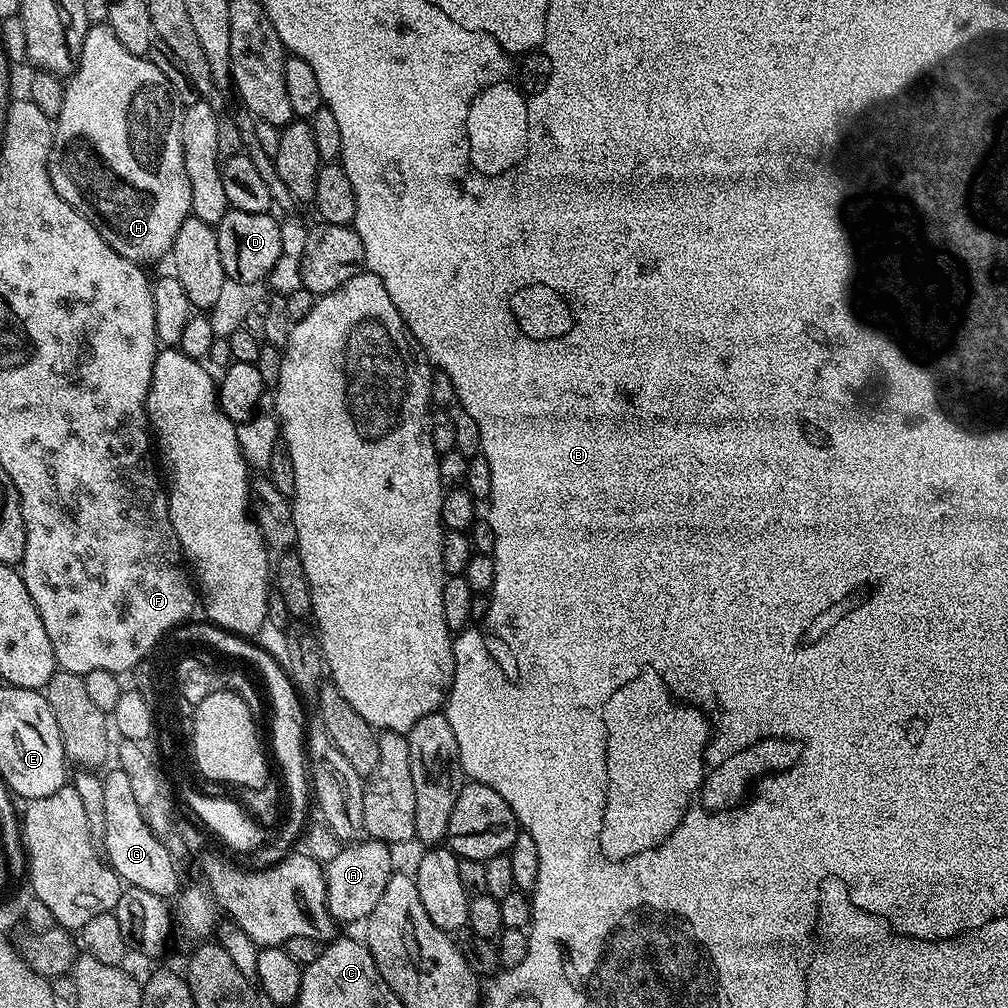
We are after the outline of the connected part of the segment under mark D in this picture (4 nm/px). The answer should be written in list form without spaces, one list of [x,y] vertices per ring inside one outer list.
[[[229,207],[222,222],[215,225],[218,238],[218,253],[221,258],[218,267],[232,280],[240,284],[256,284],[259,280],[267,281],[274,270],[275,263],[282,254],[281,221],[275,220],[267,211],[262,213],[246,213]]]

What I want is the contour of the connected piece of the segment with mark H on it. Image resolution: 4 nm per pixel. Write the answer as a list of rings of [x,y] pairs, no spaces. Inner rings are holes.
[[[93,23],[84,39],[76,71],[67,77],[62,110],[54,117],[52,154],[48,158],[48,173],[54,190],[58,190],[61,198],[70,202],[74,210],[81,212],[98,230],[98,234],[102,234],[104,241],[118,254],[122,254],[122,258],[133,260],[135,264],[141,266],[147,265],[147,260],[156,260],[159,256],[167,257],[171,253],[174,234],[178,234],[178,226],[182,226],[182,222],[192,211],[190,178],[186,174],[186,162],[182,154],[182,122],[180,121],[182,104],[176,101],[176,92],[177,89],[166,78],[166,74],[162,74],[162,70],[158,70],[158,66],[154,66],[151,59],[130,54],[130,50],[126,50],[126,46],[118,40],[114,30],[108,27],[107,23]]]

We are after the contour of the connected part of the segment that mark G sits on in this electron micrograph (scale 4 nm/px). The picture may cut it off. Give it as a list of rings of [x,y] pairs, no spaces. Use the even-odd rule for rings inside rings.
[[[116,766],[113,767],[113,772],[103,773],[102,779],[106,806],[106,828],[102,852],[107,863],[116,871],[125,885],[150,890],[150,894],[158,894],[165,898],[175,897],[181,887],[180,876],[176,873],[177,861],[173,860],[166,846],[162,846],[162,842],[154,836],[150,826],[143,820],[138,804],[134,802],[134,795],[131,794],[130,782],[127,781],[126,774]]]

